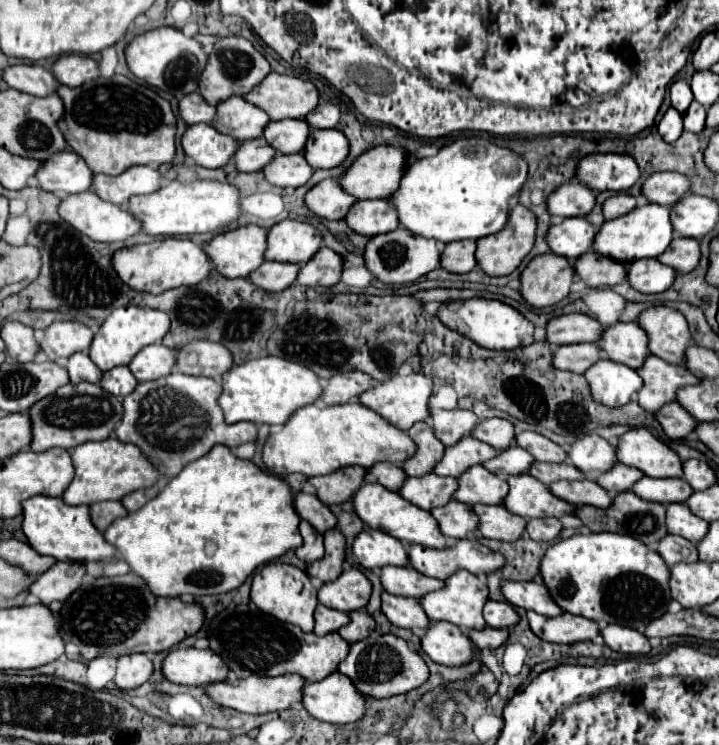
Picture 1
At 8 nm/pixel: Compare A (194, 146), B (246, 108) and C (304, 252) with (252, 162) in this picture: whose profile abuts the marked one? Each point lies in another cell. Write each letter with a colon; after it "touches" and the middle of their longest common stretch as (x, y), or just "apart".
A: touches (235, 152)
B: touches (252, 139)
C: apart

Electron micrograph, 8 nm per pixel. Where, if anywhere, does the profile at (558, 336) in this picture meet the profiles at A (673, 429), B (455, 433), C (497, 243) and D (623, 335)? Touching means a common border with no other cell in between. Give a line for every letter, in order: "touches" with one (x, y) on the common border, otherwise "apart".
A: apart
B: apart
C: apart
D: touches (602, 334)

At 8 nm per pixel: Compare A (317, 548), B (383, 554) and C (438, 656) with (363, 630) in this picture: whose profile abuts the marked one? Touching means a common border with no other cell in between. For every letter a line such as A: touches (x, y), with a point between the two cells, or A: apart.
A: apart
B: apart
C: apart

